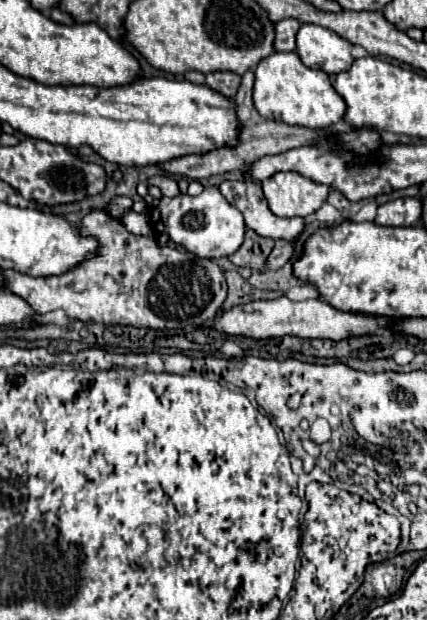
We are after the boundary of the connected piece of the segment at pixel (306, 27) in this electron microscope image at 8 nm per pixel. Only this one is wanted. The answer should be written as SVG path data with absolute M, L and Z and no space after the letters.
M302 24L296 36L296 44L296 54L300 60L308 68L324 70L326 74L346 72L354 62L350 54L352 44L318 24Z

